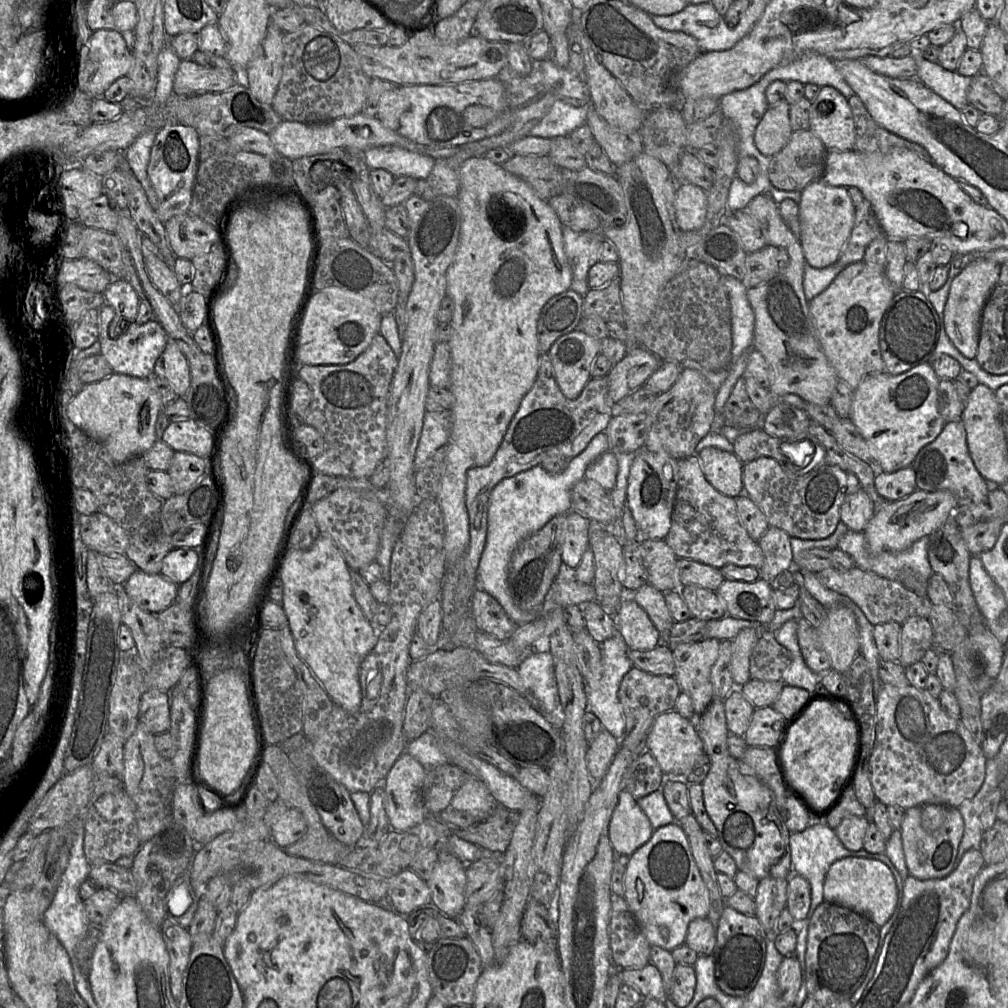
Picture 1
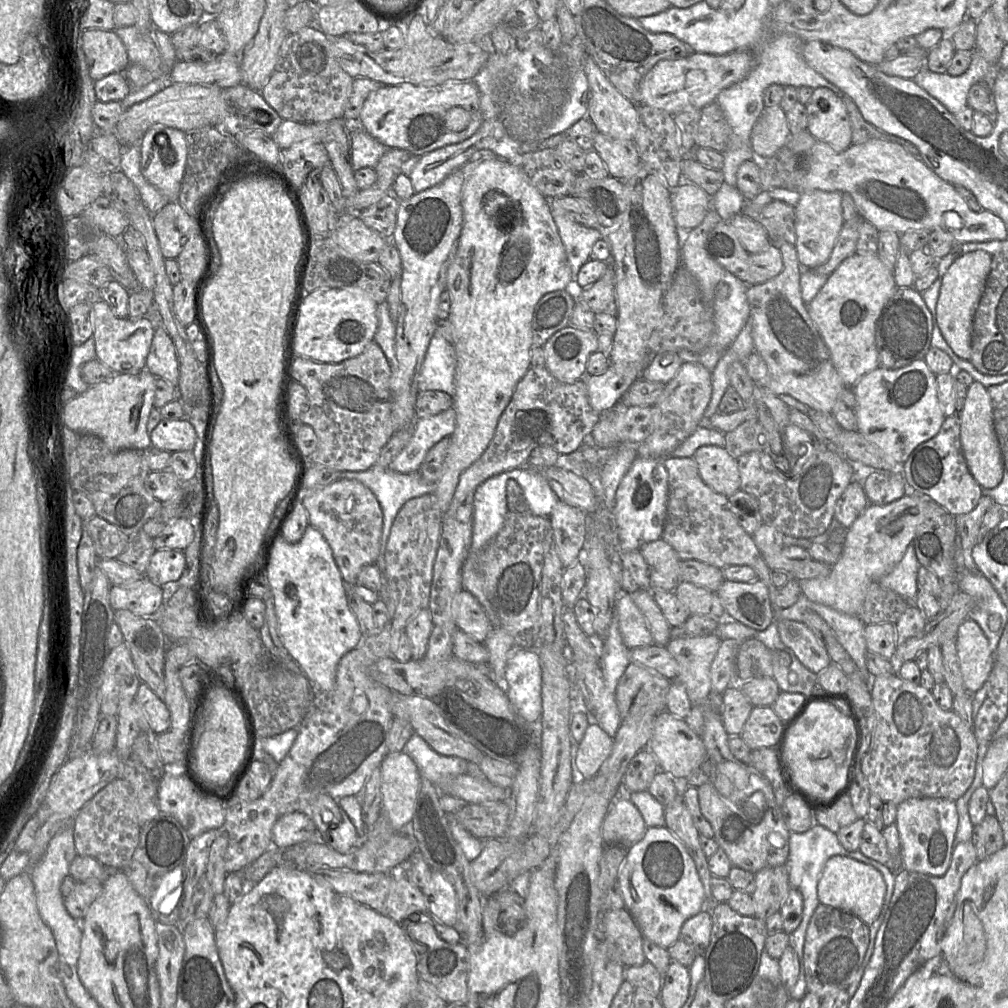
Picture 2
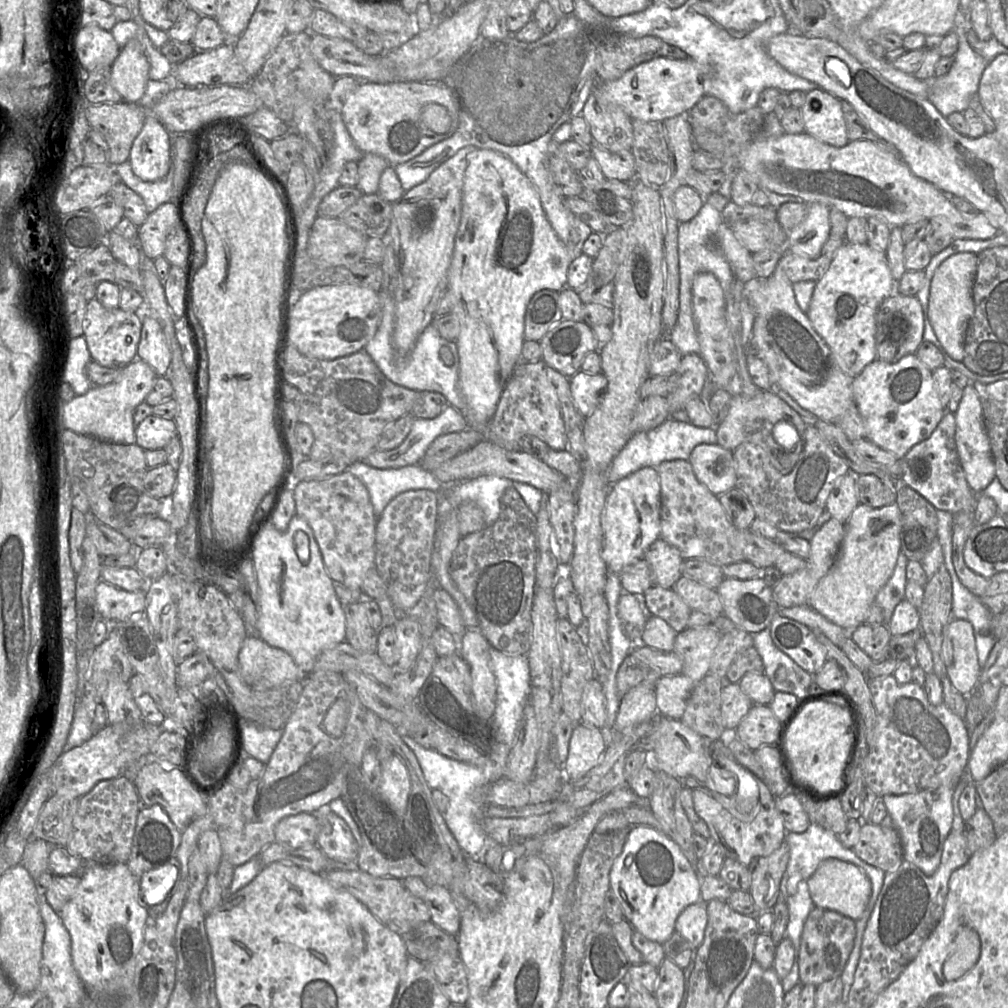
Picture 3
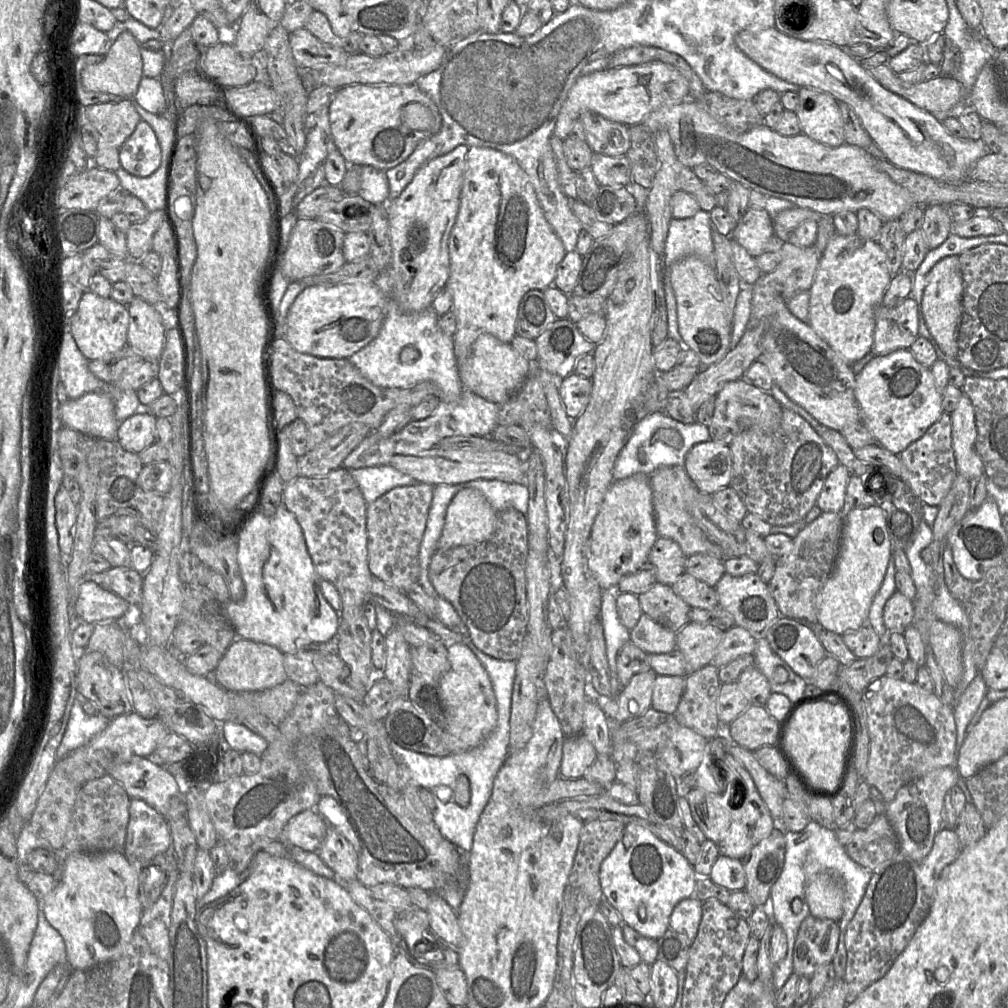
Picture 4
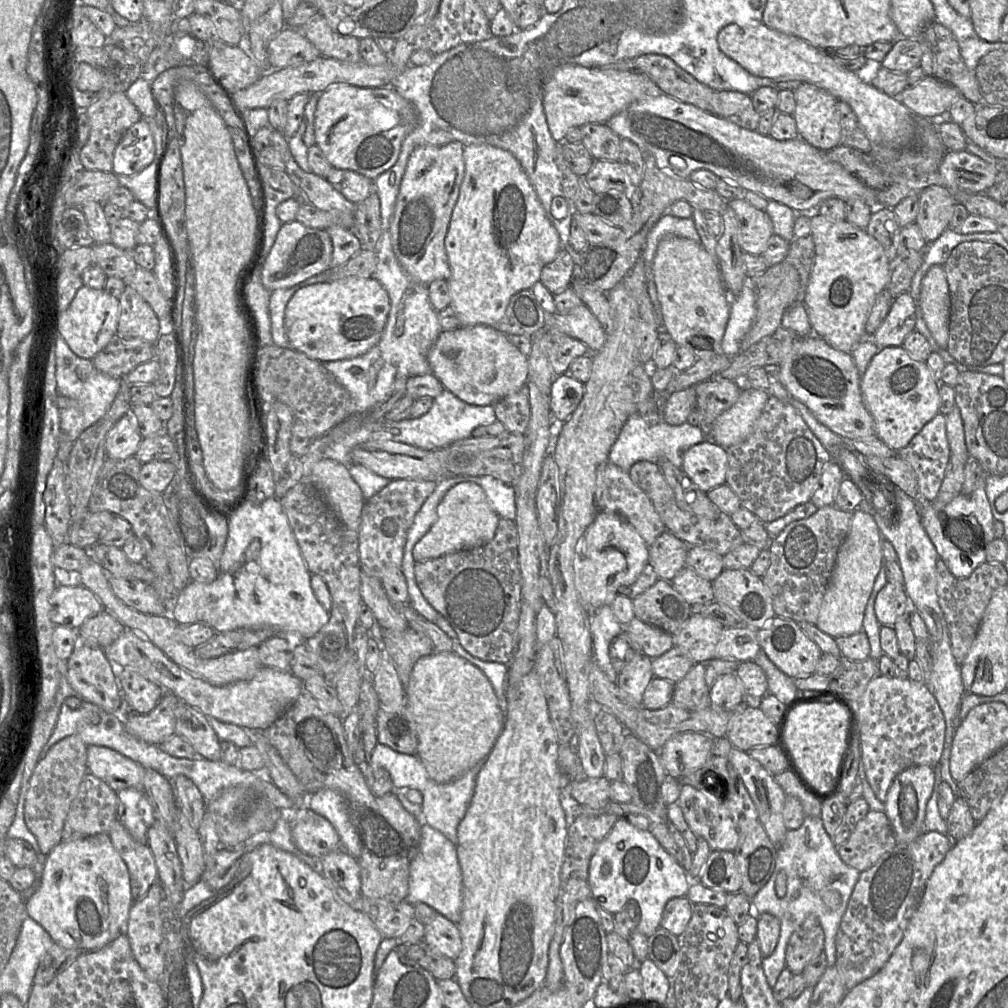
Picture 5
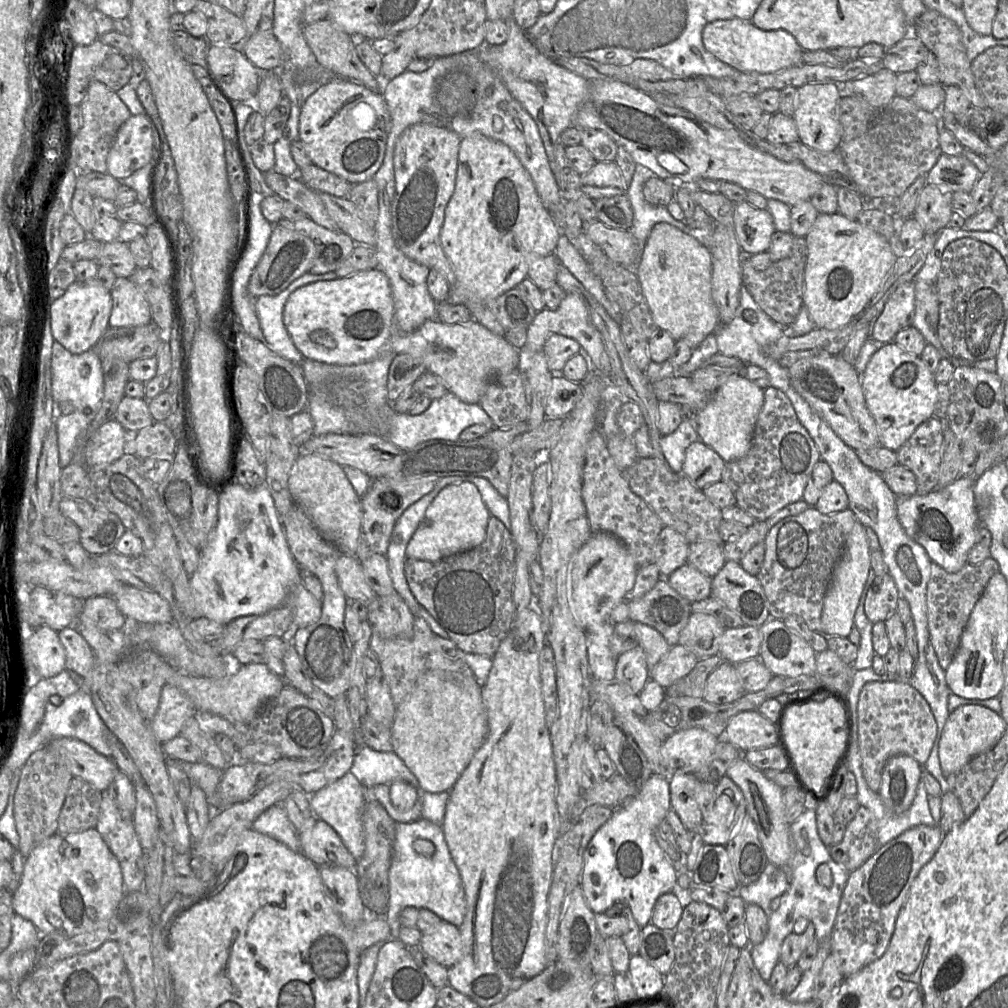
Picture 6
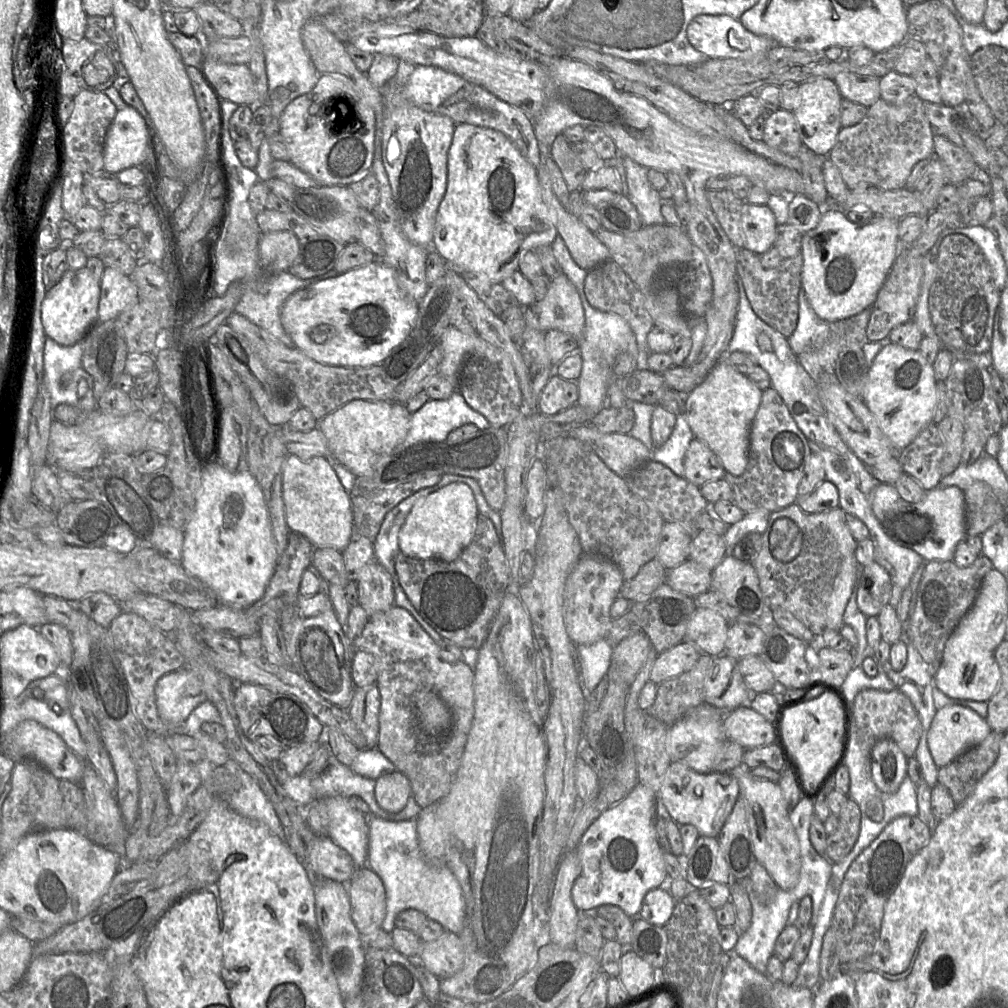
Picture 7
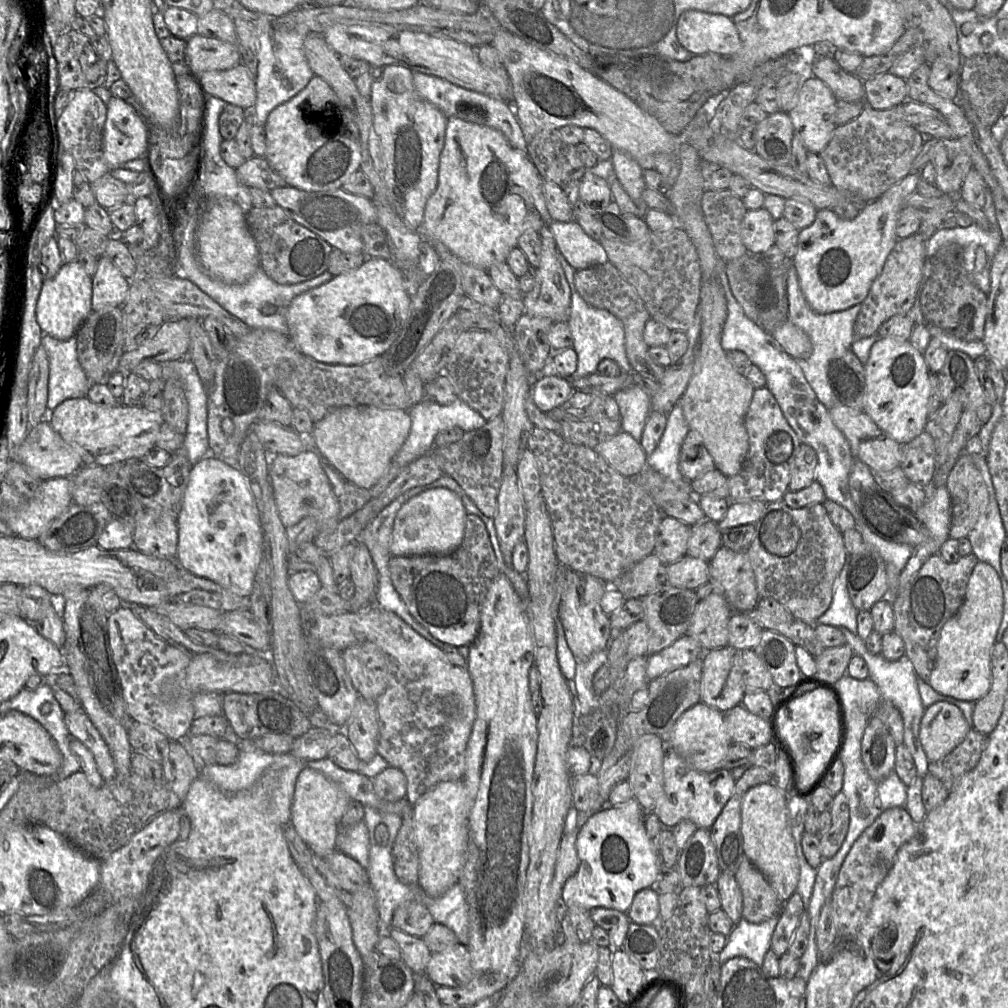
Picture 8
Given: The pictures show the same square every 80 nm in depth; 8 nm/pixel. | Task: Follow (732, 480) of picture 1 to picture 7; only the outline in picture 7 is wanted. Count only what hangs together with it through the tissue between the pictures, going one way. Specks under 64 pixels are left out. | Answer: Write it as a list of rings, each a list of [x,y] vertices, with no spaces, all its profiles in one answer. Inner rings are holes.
[[[691,440],[683,460],[684,478],[697,487],[724,477],[719,458],[702,441]]]

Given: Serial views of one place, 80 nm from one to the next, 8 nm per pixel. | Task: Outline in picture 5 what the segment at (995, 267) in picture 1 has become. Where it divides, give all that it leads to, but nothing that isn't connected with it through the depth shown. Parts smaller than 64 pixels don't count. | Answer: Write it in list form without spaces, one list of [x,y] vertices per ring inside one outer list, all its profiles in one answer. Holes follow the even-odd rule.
[[[943,265],[932,266],[921,283],[921,311],[924,322],[940,348],[946,349],[949,337],[951,298]]]

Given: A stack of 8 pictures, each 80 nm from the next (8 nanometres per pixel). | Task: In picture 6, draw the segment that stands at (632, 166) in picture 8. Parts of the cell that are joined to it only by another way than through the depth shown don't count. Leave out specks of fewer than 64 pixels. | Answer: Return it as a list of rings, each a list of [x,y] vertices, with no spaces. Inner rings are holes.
[[[637,165],[625,192],[633,212],[632,226],[629,231],[638,244],[636,266],[640,261],[646,240],[655,224],[666,223],[690,235],[690,228],[685,221],[674,219],[664,206],[654,206],[646,202],[643,196],[643,187],[650,177],[656,176],[647,168]]]

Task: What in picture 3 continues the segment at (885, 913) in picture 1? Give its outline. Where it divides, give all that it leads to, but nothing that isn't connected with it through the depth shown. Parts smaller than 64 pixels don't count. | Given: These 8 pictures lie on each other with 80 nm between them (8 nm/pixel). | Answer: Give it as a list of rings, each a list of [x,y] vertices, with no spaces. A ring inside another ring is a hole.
[[[829,858],[821,862],[808,880],[808,889],[815,907],[832,910],[856,921],[869,915],[871,883],[857,866]]]

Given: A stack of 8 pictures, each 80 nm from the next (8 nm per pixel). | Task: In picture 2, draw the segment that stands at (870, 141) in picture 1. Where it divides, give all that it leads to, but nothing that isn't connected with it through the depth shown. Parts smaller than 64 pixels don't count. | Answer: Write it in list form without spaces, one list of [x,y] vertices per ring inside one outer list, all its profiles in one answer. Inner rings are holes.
[[[849,96],[843,97],[842,100],[846,106],[851,123],[852,144],[862,144],[871,139],[878,139],[899,143],[908,149],[911,153],[918,153],[917,148],[910,142],[899,137],[886,134],[867,122],[860,112],[858,106]]]

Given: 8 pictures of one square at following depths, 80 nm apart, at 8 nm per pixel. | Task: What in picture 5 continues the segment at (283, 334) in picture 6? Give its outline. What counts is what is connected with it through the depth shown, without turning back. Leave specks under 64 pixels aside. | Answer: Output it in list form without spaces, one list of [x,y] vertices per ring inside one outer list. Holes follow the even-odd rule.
[[[318,274],[290,288],[279,289],[271,292],[269,299],[269,317],[273,344],[282,348],[292,348],[285,330],[285,309],[287,303],[300,288],[326,281],[326,274]]]

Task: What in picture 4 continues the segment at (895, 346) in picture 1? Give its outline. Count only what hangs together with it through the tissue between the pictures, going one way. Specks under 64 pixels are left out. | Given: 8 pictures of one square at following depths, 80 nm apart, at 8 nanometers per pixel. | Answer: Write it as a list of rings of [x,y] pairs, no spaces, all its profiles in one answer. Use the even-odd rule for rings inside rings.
[[[911,297],[892,308],[880,304],[875,310],[874,355],[885,356],[899,349],[909,350],[919,336],[918,329],[918,305]]]

